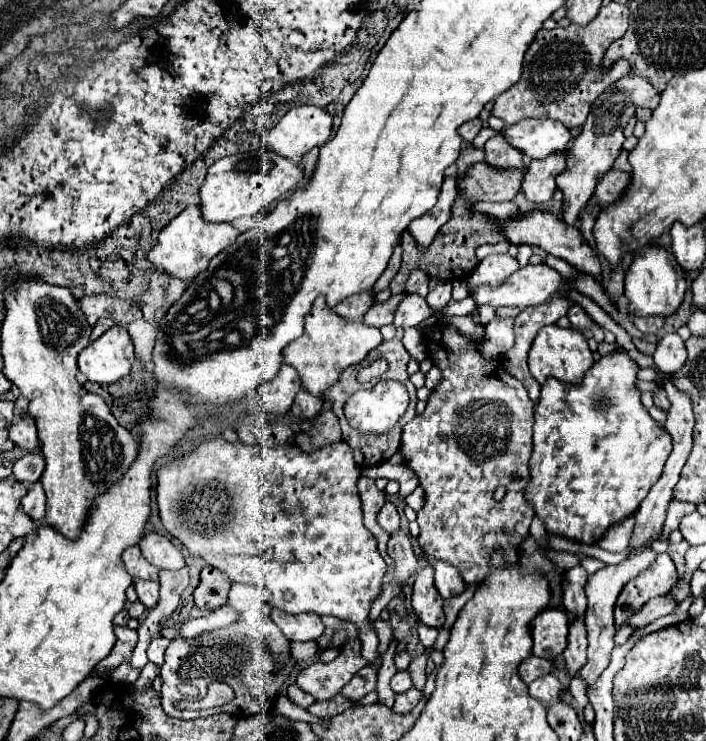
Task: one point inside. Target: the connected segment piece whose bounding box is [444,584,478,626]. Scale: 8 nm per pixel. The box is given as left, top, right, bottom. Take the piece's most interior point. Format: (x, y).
(452, 606)

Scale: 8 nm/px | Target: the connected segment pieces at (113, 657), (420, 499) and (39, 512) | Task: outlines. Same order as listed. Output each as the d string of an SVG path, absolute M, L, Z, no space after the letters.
M116 626L116 646L112 648L112 652L98 662L98 670L104 672L108 668L114 668L114 666L120 666L122 662L128 662L130 656L132 656L132 650L134 650L134 644L138 642L138 634L136 630L128 628L128 626Z
M418 486L410 496L404 498L404 502L411 508L415 509L415 511L419 511L420 508L422 508L422 504L424 504L424 490Z
M34 482L28 488L26 498L22 498L22 508L24 512L32 518L32 520L42 520L44 512L46 512L46 494L40 482Z

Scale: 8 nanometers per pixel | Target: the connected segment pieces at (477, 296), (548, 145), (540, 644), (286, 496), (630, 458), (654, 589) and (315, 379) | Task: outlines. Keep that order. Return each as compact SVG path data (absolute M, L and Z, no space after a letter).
M528 264L524 268L518 268L510 278L506 278L506 282L502 282L498 288L490 288L490 286L478 286L470 290L472 300L482 306L518 306L518 308L528 308L528 306L538 306L542 302L546 302L548 298L552 298L558 290L570 290L570 284L552 268L548 268L546 264Z
M520 120L518 124L506 126L502 134L510 146L528 158L546 158L552 152L562 152L572 140L568 128L556 120Z
M550 608L540 612L530 622L530 634L532 634L532 652L534 656L554 660L558 658L566 648L566 636L568 636L568 616L564 610Z
M212 438L158 470L158 516L164 530L178 538L194 556L222 570L232 582L262 588L274 608L290 614L330 614L352 622L362 642L362 657L372 664L378 638L368 612L380 592L386 562L376 548L376 538L362 524L362 504L356 490L360 470L346 442L332 442L314 452L302 452L296 444L254 446Z
M618 350L614 354L608 354L604 356L600 362L596 362L584 376L584 382L580 386L576 384L564 384L556 378L550 378L546 380L546 384L542 386L542 394L540 394L540 402L536 406L536 422L534 422L534 452L530 456L530 484L526 486L526 502L534 508L534 514L544 522L546 526L546 532L550 534L556 534L556 536L562 536L566 540L572 540L572 542L578 542L578 544L596 544L602 534L608 530L610 524L618 522L618 520L624 520L628 516L632 516L636 510L638 510L638 504L646 498L646 494L650 492L650 488L658 482L660 474L662 474L662 468L666 464L666 458L672 450L672 440L670 440L670 434L664 432L662 428L658 428L658 424L650 418L648 410L642 406L640 402L640 392L636 390L636 372L640 368L636 366L636 362L630 360L630 356L624 352L624 350Z
M658 554L654 564L650 564L644 572L640 572L634 580L630 580L626 588L622 588L614 608L616 624L622 626L650 598L668 594L676 582L678 582L678 574L672 558L668 554Z
M318 296L306 316L304 334L284 348L284 362L298 370L304 390L314 396L322 396L324 390L338 382L342 370L360 364L378 344L382 344L382 334L378 328L364 324L364 320L340 320L340 316L326 304L326 300Z

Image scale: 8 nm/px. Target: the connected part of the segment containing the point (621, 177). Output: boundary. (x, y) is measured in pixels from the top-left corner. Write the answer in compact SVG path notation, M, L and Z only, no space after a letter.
M610 168L596 184L596 190L594 190L594 196L598 198L600 206L608 206L612 204L614 200L618 200L626 186L630 182L630 174L628 172L622 172L622 170L614 170Z

